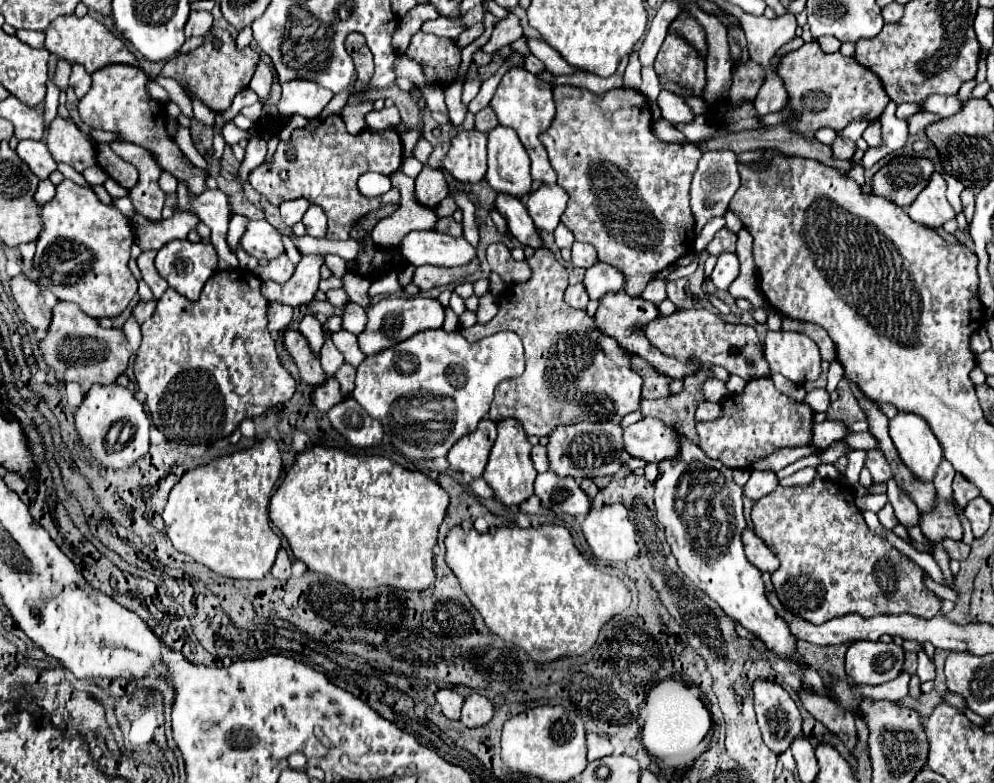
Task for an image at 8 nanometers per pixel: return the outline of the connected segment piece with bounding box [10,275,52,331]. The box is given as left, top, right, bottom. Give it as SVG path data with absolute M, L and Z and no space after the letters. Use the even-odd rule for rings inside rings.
M18 275L10 279L10 289L26 321L38 331L48 331L50 321L52 321L52 309L46 307L40 287L34 281L26 279L26 275Z

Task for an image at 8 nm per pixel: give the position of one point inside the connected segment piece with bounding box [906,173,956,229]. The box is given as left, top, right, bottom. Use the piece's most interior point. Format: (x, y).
(931, 208)

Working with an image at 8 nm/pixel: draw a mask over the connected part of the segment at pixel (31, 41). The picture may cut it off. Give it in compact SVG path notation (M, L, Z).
M18 31L16 37L22 43L28 43L34 49L42 49L44 47L44 31Z

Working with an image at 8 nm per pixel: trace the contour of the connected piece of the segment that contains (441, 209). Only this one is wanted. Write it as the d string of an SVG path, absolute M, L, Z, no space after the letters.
M448 195L440 205L438 205L438 209L436 209L436 215L438 217L450 217L454 211L458 209L458 205L456 205L456 201L454 201L454 197L452 195Z

